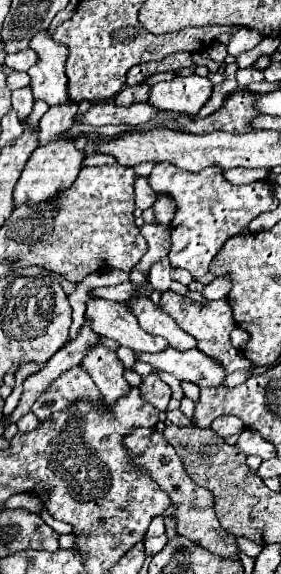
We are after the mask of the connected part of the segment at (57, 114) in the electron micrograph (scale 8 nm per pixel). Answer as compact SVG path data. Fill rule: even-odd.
M77 103L51 107L39 121L39 145L47 145L55 139L71 139L67 131L73 125L75 113L77 113Z

